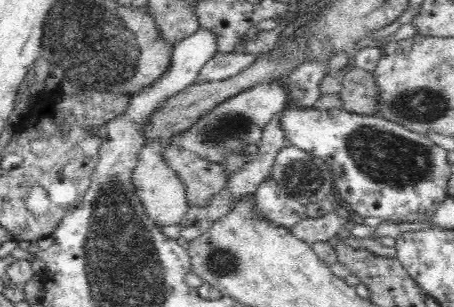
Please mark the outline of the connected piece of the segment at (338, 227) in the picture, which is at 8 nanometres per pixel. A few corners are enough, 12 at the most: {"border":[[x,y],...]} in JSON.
{"border":[[305,217],[290,232],[309,246],[333,242],[349,219]]}

